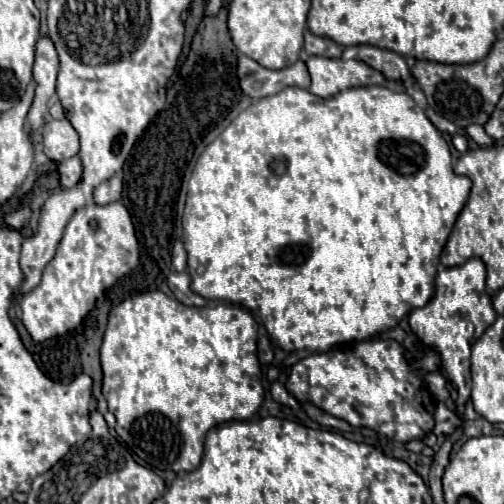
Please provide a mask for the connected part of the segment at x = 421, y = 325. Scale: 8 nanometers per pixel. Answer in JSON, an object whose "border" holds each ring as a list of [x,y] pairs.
{"border":[[[474,257],[472,261],[466,261],[460,267],[440,269],[436,275],[434,297],[428,301],[428,305],[414,309],[410,313],[410,329],[420,337],[420,341],[426,347],[430,347],[432,351],[438,353],[442,369],[446,371],[448,379],[452,379],[452,383],[458,387],[458,399],[464,401],[464,407],[466,407],[466,401],[470,401],[470,383],[472,383],[470,381],[470,351],[472,351],[472,345],[482,337],[484,329],[492,323],[486,315],[492,315],[492,321],[496,321],[496,317],[498,317],[496,311],[492,309],[490,297],[486,295],[486,269],[478,257]]]}

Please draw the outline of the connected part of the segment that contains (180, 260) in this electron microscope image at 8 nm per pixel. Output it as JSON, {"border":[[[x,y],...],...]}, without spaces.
{"border":[[[176,241],[172,247],[172,267],[178,273],[186,271],[186,251],[182,247],[182,241]]]}

